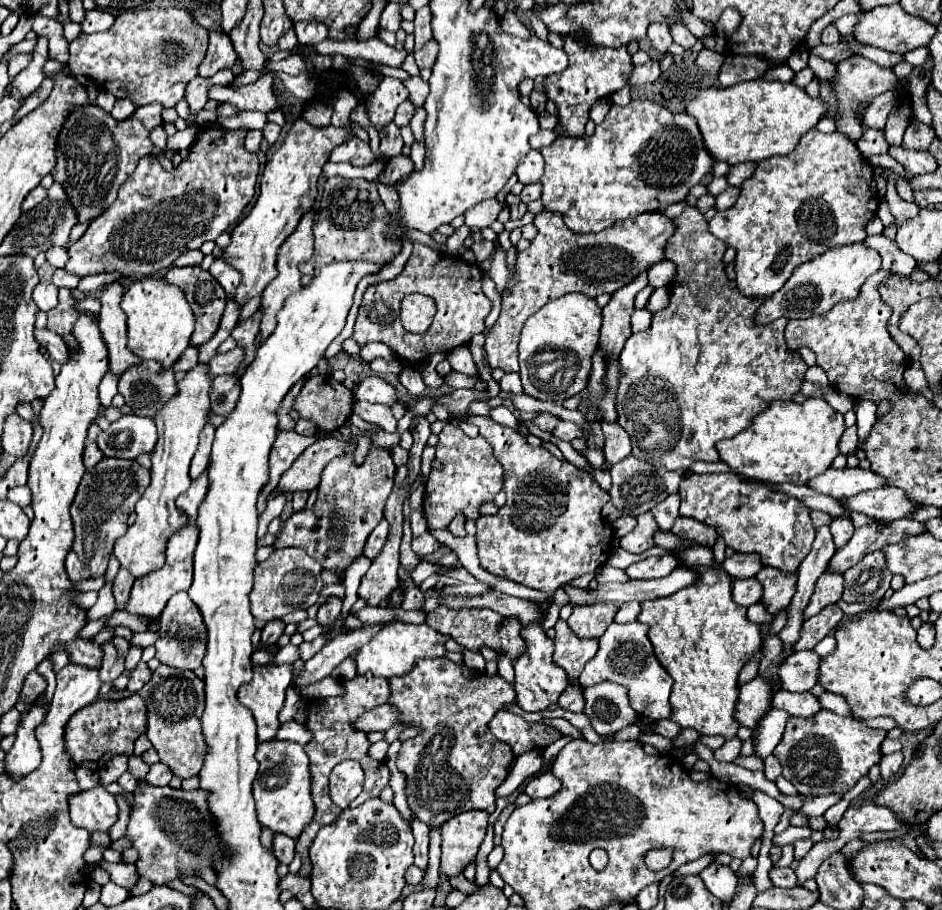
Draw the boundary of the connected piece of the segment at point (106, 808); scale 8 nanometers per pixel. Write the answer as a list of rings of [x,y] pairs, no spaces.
[[[102,785],[70,795],[70,821],[88,831],[108,831],[118,819],[114,797]]]

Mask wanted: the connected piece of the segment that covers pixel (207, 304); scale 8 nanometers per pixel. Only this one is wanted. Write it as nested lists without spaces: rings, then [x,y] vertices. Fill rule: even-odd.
[[[172,267],[164,281],[180,287],[196,315],[196,329],[192,345],[206,343],[218,329],[220,317],[226,307],[226,293],[202,267]]]

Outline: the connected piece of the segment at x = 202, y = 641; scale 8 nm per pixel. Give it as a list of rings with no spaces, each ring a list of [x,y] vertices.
[[[188,593],[174,595],[168,605],[164,607],[160,619],[158,619],[158,635],[160,639],[154,643],[156,647],[156,659],[168,667],[176,669],[198,669],[202,665],[202,659],[206,655],[206,625],[202,619],[202,613],[192,603]]]

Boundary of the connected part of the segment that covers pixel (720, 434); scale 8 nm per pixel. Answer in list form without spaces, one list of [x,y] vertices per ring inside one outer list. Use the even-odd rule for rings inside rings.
[[[688,207],[674,221],[678,229],[666,247],[666,259],[678,267],[670,285],[670,303],[662,311],[654,313],[650,329],[634,333],[626,341],[620,355],[624,377],[616,397],[618,423],[632,439],[632,455],[670,471],[690,469],[694,461],[718,463],[720,455],[716,443],[744,431],[750,425],[750,419],[758,415],[766,403],[792,399],[800,391],[808,369],[804,359],[786,347],[786,319],[778,319],[764,327],[754,323],[754,313],[762,299],[744,297],[736,291],[736,283],[728,281],[722,263],[726,245],[708,231],[708,221],[698,207]]]

